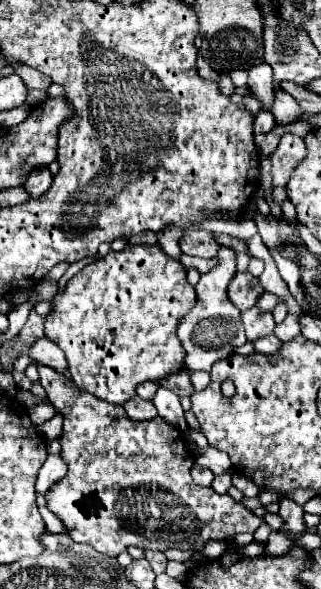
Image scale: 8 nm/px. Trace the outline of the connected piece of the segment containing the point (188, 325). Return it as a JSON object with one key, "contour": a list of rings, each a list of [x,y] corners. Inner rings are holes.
{"contour":[[[223,247],[217,257],[219,257],[219,263],[209,273],[201,275],[199,283],[195,285],[197,303],[183,319],[179,319],[179,325],[177,325],[177,337],[185,349],[185,367],[187,369],[211,371],[215,361],[235,355],[235,349],[247,343],[243,323],[241,323],[241,313],[239,313],[239,309],[231,307],[231,301],[227,297],[227,285],[233,279],[233,275],[237,273],[235,251]]]}

